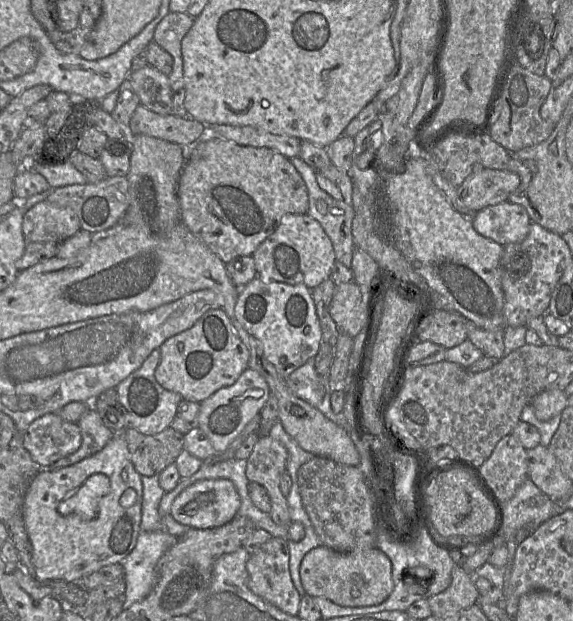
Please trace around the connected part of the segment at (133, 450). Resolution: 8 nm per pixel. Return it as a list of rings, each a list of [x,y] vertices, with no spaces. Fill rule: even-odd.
[[[132,427],[123,432],[131,461],[141,475],[159,475],[183,450],[184,435],[171,427],[155,435],[144,435]]]

